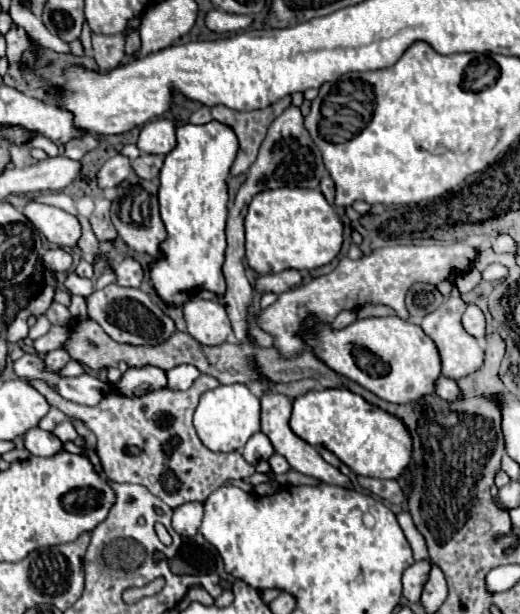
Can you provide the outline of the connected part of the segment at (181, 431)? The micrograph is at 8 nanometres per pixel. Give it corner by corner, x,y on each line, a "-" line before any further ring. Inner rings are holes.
202,374
184,392
162,388
134,398
110,392
98,406
78,406
74,402
66,402
44,380
30,380
30,384
48,400
48,404
60,408
66,416
82,420
96,434
96,454
108,480
120,484
140,484
164,500
170,508
182,506
186,502
204,504
208,496
228,480
242,480
256,472
240,452
222,454
208,450
194,430
192,416
200,396
206,390
220,386
220,382
208,374
-
166,416
172,416
170,424
166,424
-
130,448
136,448
136,452

